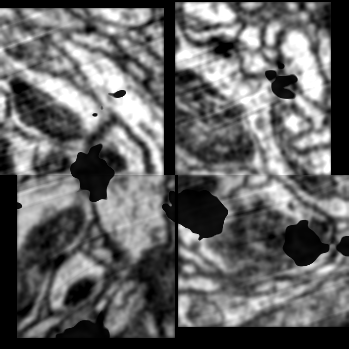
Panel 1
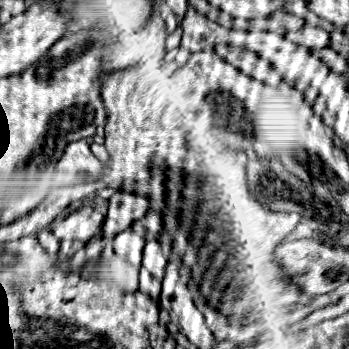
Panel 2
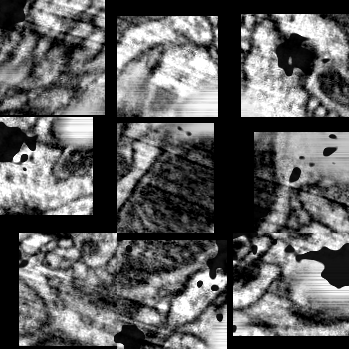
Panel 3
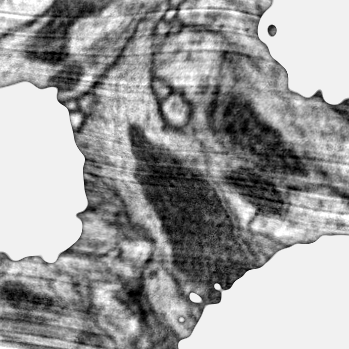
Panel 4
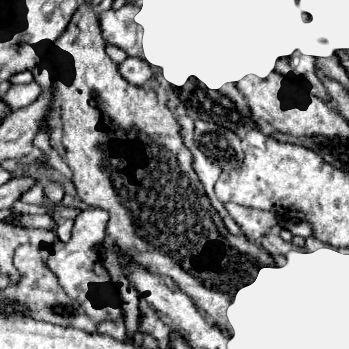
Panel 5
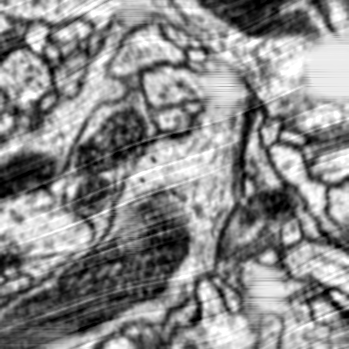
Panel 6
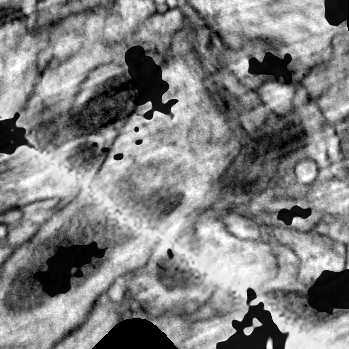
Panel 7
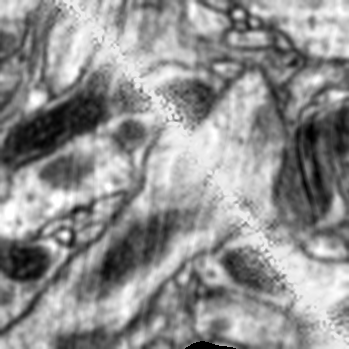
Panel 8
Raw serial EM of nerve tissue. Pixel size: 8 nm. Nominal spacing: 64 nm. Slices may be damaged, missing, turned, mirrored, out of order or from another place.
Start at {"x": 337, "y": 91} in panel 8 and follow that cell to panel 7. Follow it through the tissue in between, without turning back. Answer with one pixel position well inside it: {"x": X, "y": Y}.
{"x": 276, "y": 97}

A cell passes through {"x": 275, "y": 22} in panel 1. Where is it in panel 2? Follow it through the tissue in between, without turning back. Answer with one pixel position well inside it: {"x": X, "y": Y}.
{"x": 154, "y": 257}

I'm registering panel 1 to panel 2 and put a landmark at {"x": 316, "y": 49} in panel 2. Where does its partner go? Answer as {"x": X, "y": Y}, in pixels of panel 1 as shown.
{"x": 96, "y": 50}

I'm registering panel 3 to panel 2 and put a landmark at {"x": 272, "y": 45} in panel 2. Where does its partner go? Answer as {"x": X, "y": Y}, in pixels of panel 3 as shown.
{"x": 125, "y": 42}

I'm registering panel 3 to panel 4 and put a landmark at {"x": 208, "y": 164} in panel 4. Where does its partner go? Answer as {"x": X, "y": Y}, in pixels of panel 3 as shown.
{"x": 147, "y": 152}

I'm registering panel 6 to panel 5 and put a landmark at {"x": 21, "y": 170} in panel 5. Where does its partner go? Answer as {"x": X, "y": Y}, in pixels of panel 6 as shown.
{"x": 266, "y": 232}

